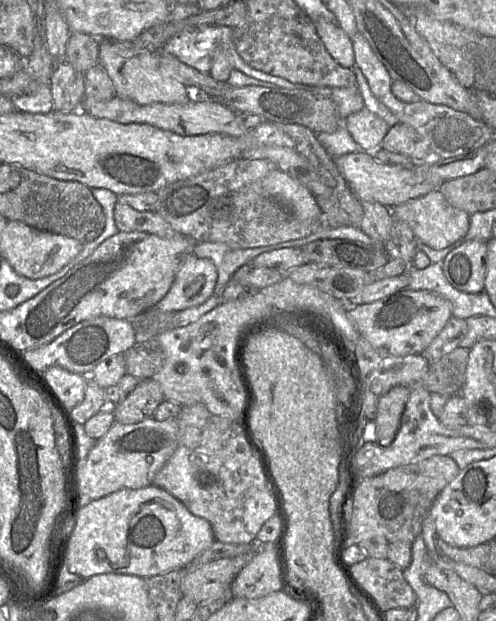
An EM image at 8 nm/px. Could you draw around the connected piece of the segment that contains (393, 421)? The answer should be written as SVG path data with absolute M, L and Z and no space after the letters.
M396 386L379 397L375 418L369 425L370 441L383 446L393 441L410 393L409 387Z

